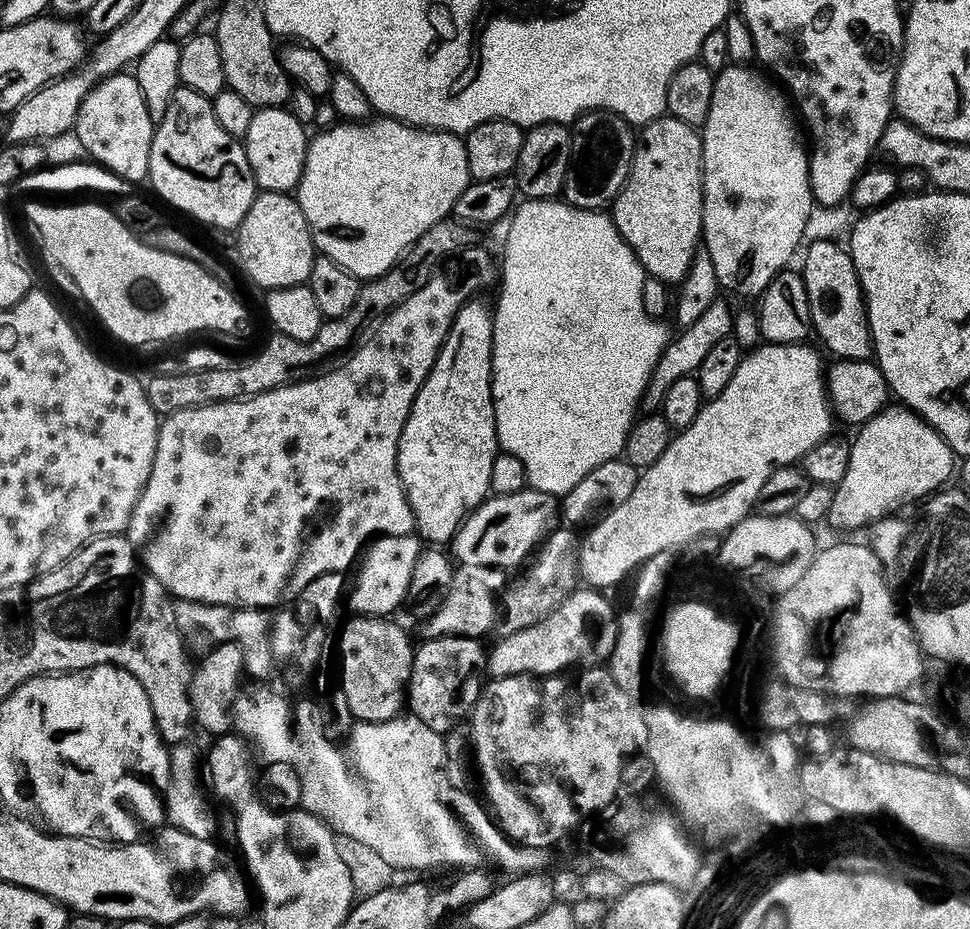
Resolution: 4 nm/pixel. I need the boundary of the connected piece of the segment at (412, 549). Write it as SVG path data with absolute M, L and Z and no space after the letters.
M414 534L385 536L373 541L358 566L352 611L382 618L393 615L392 612L412 598L421 597L431 585L431 557L423 553L422 547L423 540Z

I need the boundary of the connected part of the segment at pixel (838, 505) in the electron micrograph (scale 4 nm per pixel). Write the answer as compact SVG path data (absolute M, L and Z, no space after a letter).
M903 406L885 407L877 416L872 416L859 425L856 441L850 444L850 462L846 466L846 478L835 485L832 496L832 505L828 512L832 520L840 528L864 528L899 513L907 504L915 505L932 495L933 492L943 489L949 483L952 476L952 460L954 453L952 445L937 432L931 424L915 412L908 411Z

